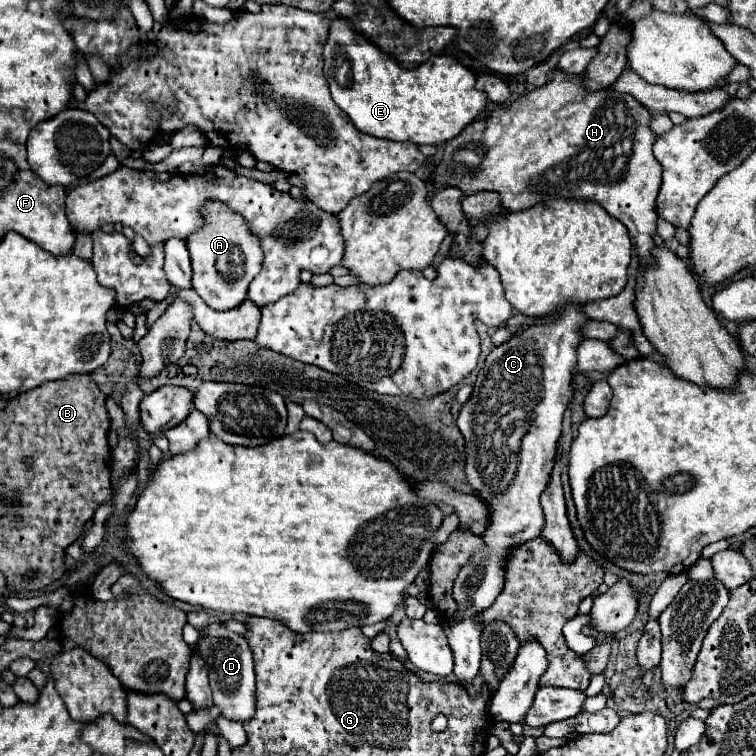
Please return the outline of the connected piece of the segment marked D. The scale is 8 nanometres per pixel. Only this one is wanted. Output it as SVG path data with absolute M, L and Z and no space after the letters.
M204 610L188 612L188 624L194 628L204 628L204 638L198 644L200 654L206 660L208 674L210 674L210 688L214 696L214 706L220 708L222 716L232 722L248 722L254 718L256 712L256 688L254 688L254 664L252 664L252 652L246 644L246 638L240 634L234 634L222 626L222 620L210 616Z

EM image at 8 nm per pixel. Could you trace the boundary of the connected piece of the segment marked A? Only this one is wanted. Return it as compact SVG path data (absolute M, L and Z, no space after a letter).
M210 204L210 208L206 208L206 220L206 228L202 228L198 236L186 240L194 270L192 288L212 310L232 310L246 300L248 286L260 272L264 258L262 248L258 238L246 228L246 222L236 212L230 212L230 208Z

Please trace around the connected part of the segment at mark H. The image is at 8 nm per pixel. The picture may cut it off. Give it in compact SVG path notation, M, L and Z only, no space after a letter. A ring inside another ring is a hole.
M556 70L552 80L544 86L538 86L534 88L532 92L526 92L524 96L520 96L518 100L510 102L508 106L504 108L494 108L490 110L482 120L476 120L472 122L470 126L466 126L456 138L452 138L450 142L446 142L444 146L444 156L440 160L440 164L436 166L436 172L432 176L432 182L434 184L428 184L428 194L434 194L434 190L438 188L444 188L444 186L458 186L464 196L468 194L474 194L478 190L496 190L500 192L502 196L502 204L510 210L524 210L524 208L530 208L538 202L544 202L546 198L586 198L586 200L594 200L598 202L610 216L618 218L628 230L630 230L630 236L632 240L636 242L636 252L638 252L638 264L640 268L648 268L654 264L654 256L652 256L652 248L656 246L654 244L654 236L656 236L656 198L658 198L658 190L660 190L660 182L662 182L662 166L658 164L658 160L654 158L652 154L652 146L654 146L654 140L656 140L656 132L652 132L650 128L650 122L652 122L652 114L634 98L634 96L628 96L628 94L618 94L614 92L612 88L604 88L604 90L598 90L598 92L590 92L586 88L586 76L584 74L568 74L568 72L562 72L562 70ZM470 144L476 144L484 150L484 160L476 166L476 168L466 168L466 148Z

